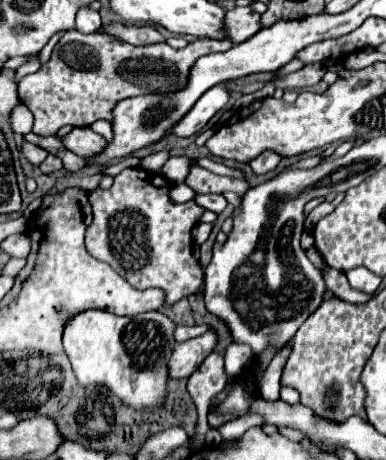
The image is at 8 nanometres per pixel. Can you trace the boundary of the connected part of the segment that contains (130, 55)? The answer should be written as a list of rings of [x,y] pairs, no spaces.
[[[76,30],[66,32],[52,50],[50,60],[30,76],[24,76],[18,84],[20,102],[34,114],[32,132],[38,136],[54,136],[62,126],[70,124],[84,128],[96,120],[108,120],[112,124],[112,108],[132,96],[142,94],[168,94],[180,92],[188,82],[192,64],[212,52],[226,52],[234,44],[230,40],[194,40],[182,50],[174,50],[168,44],[132,46],[108,34],[80,34]]]

